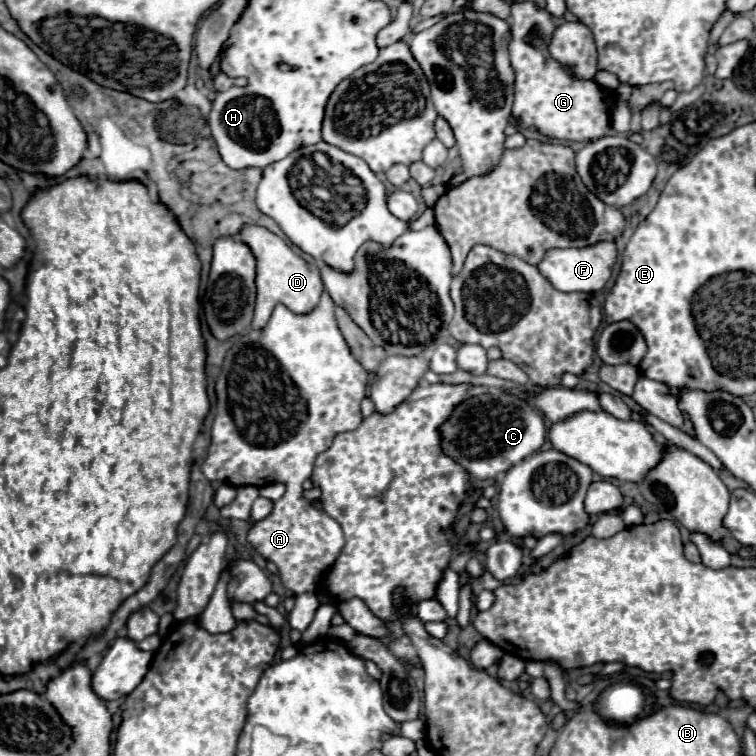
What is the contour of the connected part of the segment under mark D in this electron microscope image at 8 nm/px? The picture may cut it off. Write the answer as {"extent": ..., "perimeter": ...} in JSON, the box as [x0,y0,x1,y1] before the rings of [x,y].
{"extent":[236,225,324,329],"perimeter":[[[242,225],[240,233],[236,237],[244,245],[250,245],[250,251],[256,257],[256,289],[258,289],[258,297],[256,297],[256,311],[254,311],[254,319],[252,319],[254,329],[262,329],[268,323],[270,313],[272,313],[276,303],[286,305],[294,313],[308,313],[308,311],[312,311],[316,307],[316,303],[320,301],[320,295],[324,291],[322,279],[320,279],[320,269],[316,265],[310,265],[300,255],[296,255],[284,243],[284,239],[280,239],[278,235],[274,235],[266,227]]]}

